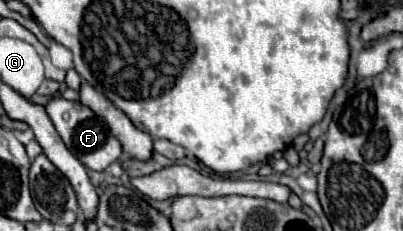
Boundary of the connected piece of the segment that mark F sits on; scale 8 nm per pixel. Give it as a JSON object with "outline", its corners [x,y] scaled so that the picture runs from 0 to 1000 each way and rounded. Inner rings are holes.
{"outline":[[[132,420],[117,455],[112,455],[141,576],[151,584],[156,619],[166,628],[166,645],[221,732],[236,740],[256,740],[266,714],[285,706],[305,645],[300,619],[275,584],[270,550],[261,541],[261,524],[251,524],[251,506],[216,455],[206,455],[201,437],[166,437],[156,420]]]}

